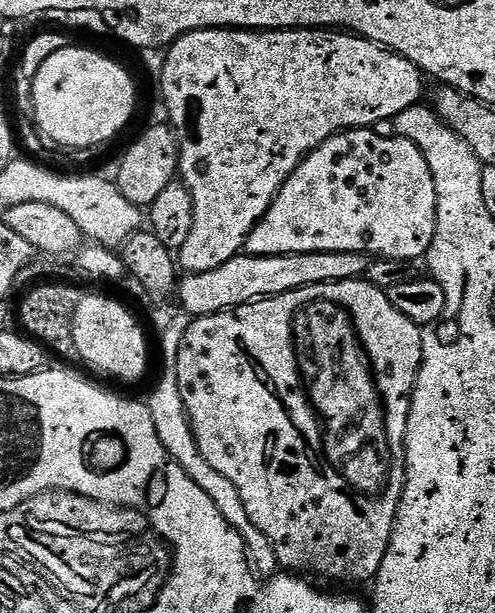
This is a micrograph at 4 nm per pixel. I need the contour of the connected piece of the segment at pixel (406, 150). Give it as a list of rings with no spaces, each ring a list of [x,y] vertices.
[[[351,128],[334,133],[332,138],[324,141],[316,150],[312,150],[296,166],[294,173],[284,182],[284,186],[276,194],[272,206],[264,214],[264,218],[250,231],[246,239],[245,251],[251,256],[291,256],[292,254],[308,254],[309,252],[360,252],[370,258],[383,260],[421,261],[432,246],[432,238],[436,234],[436,186],[432,182],[432,170],[428,170],[428,162],[424,154],[412,142],[408,142],[397,134],[381,136],[381,131],[374,128]]]

